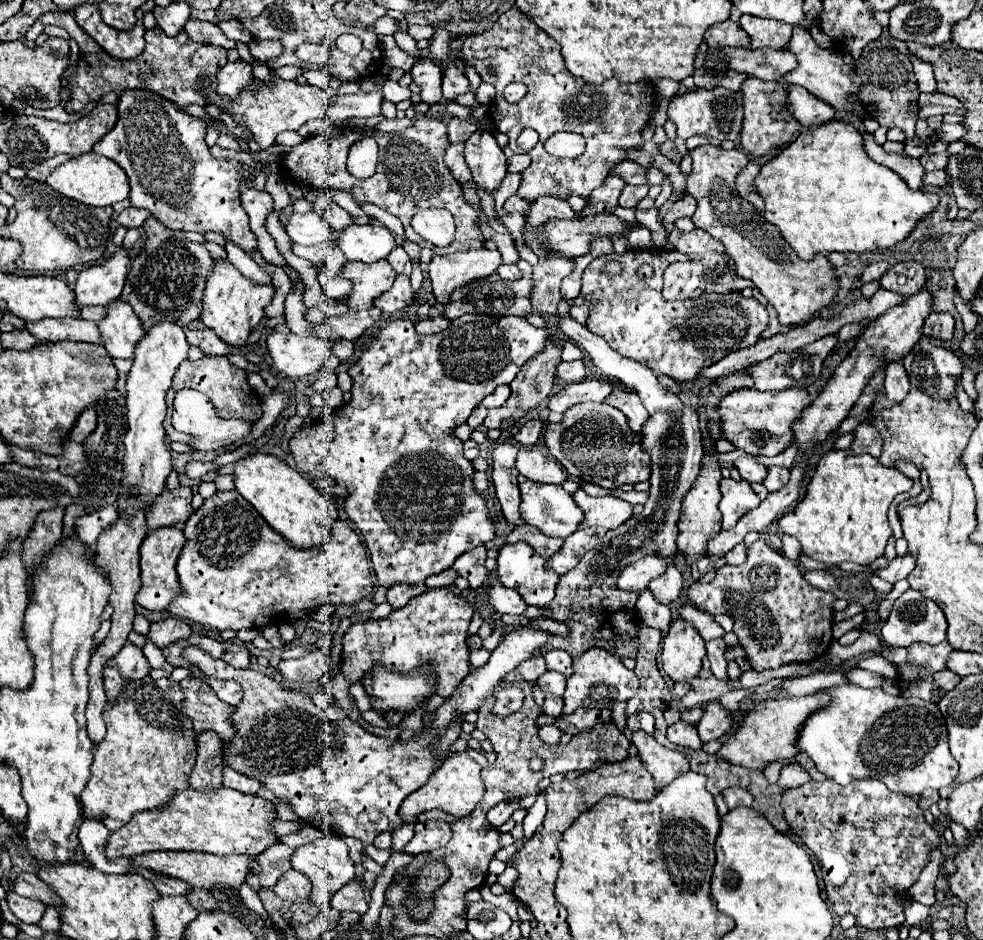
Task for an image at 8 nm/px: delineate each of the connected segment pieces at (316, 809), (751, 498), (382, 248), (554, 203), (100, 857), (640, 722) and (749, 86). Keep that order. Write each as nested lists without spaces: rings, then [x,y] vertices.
[[[530,624],[516,626],[492,650],[490,660],[472,670],[444,704],[430,714],[430,726],[410,740],[382,738],[366,732],[352,722],[332,702],[328,710],[320,710],[308,692],[288,688],[286,684],[256,672],[236,670],[224,660],[202,652],[198,646],[184,648],[186,660],[200,668],[202,674],[216,680],[234,680],[242,686],[244,698],[232,714],[234,738],[224,750],[224,764],[240,774],[256,778],[280,802],[290,804],[294,814],[314,828],[328,830],[338,836],[352,836],[364,844],[372,844],[380,832],[396,830],[404,824],[398,816],[402,800],[422,788],[436,770],[436,748],[442,734],[468,712],[478,712],[488,696],[500,686],[504,676],[522,660],[532,658],[550,640],[548,630],[534,630]]]
[[[722,478],[720,480],[720,512],[722,512],[722,528],[732,528],[746,512],[758,508],[760,498],[752,490],[752,486],[746,480],[734,480],[734,478]]]
[[[378,222],[350,224],[338,234],[338,248],[348,260],[376,262],[386,258],[394,246],[392,232]]]
[[[540,196],[534,202],[534,206],[530,208],[526,224],[528,226],[540,226],[540,224],[554,220],[554,218],[574,218],[574,210],[564,200],[558,200],[554,196]]]
[[[84,818],[80,824],[80,846],[84,856],[88,856],[90,864],[106,874],[124,874],[124,872],[138,872],[138,866],[134,866],[128,858],[116,858],[108,860],[104,856],[104,844],[108,838],[108,828],[92,818]]]
[[[640,712],[628,716],[628,728],[630,730],[644,730],[648,734],[654,732],[654,716],[650,712]]]
[[[748,76],[740,88],[744,102],[744,122],[740,132],[740,146],[752,156],[764,156],[774,148],[784,148],[798,134],[800,124],[788,112],[786,104],[786,88],[780,82],[764,82],[756,76]]]

